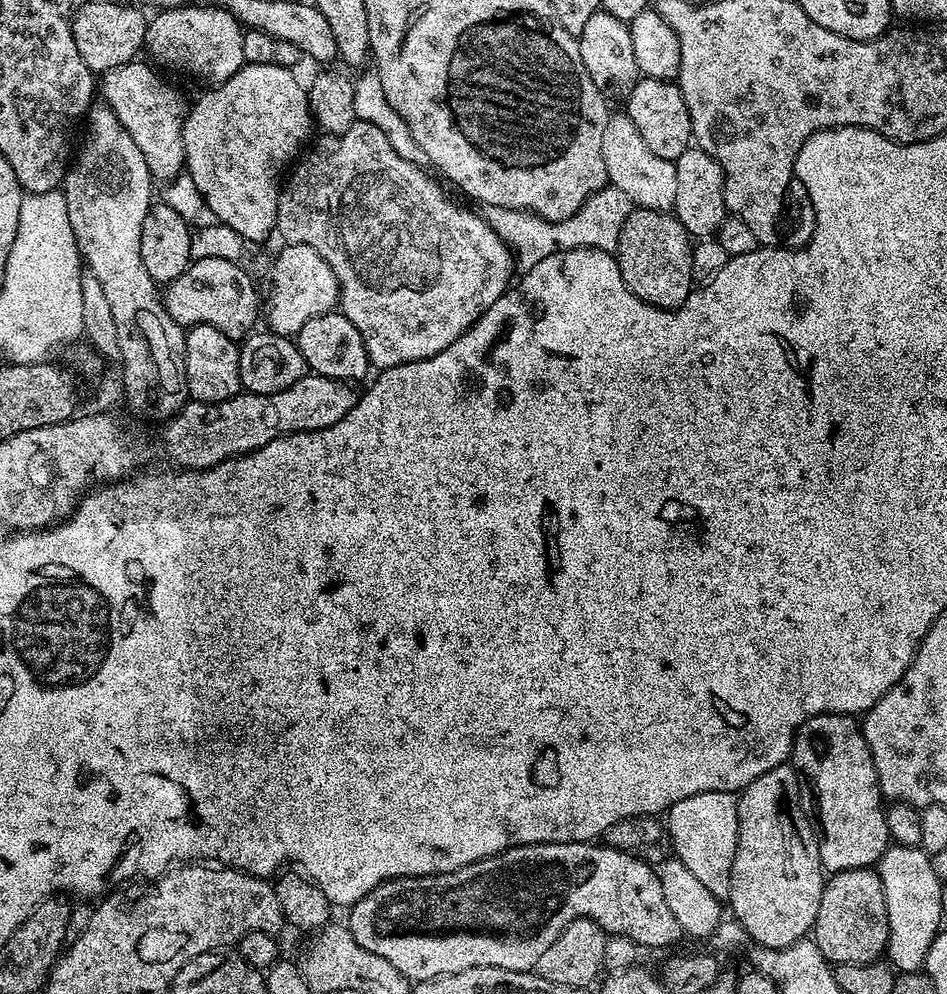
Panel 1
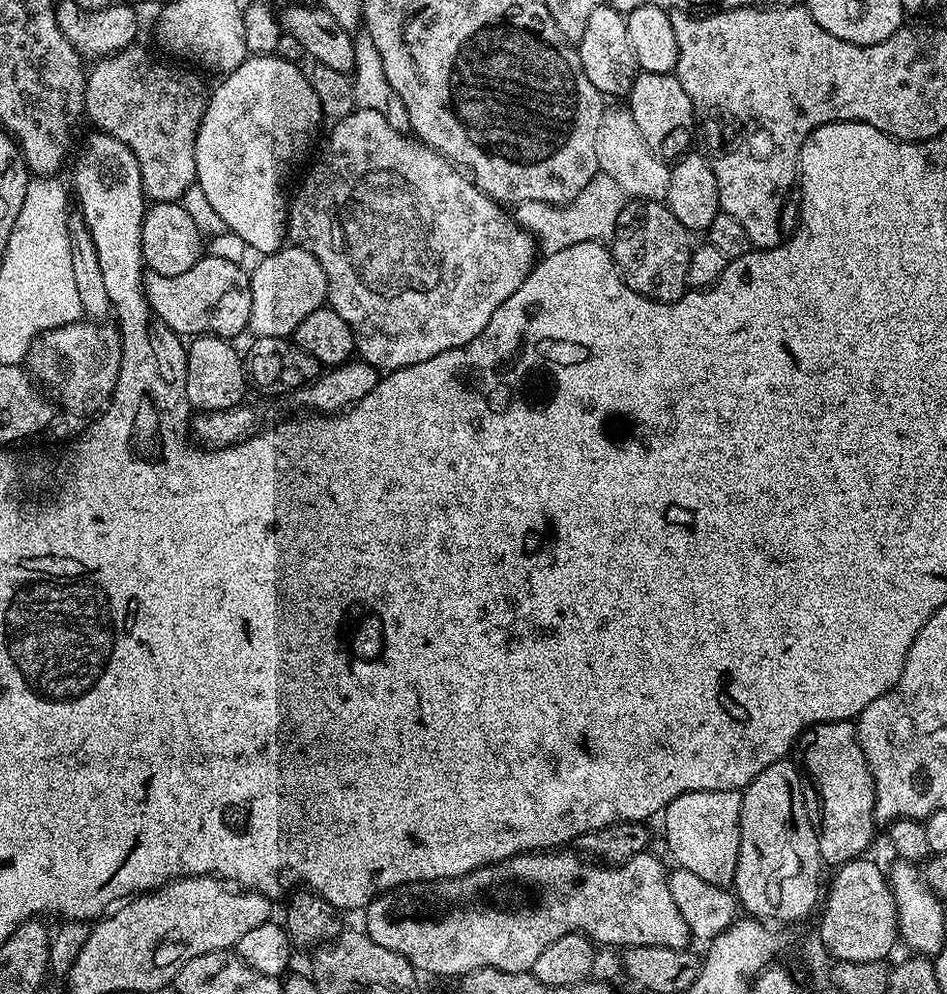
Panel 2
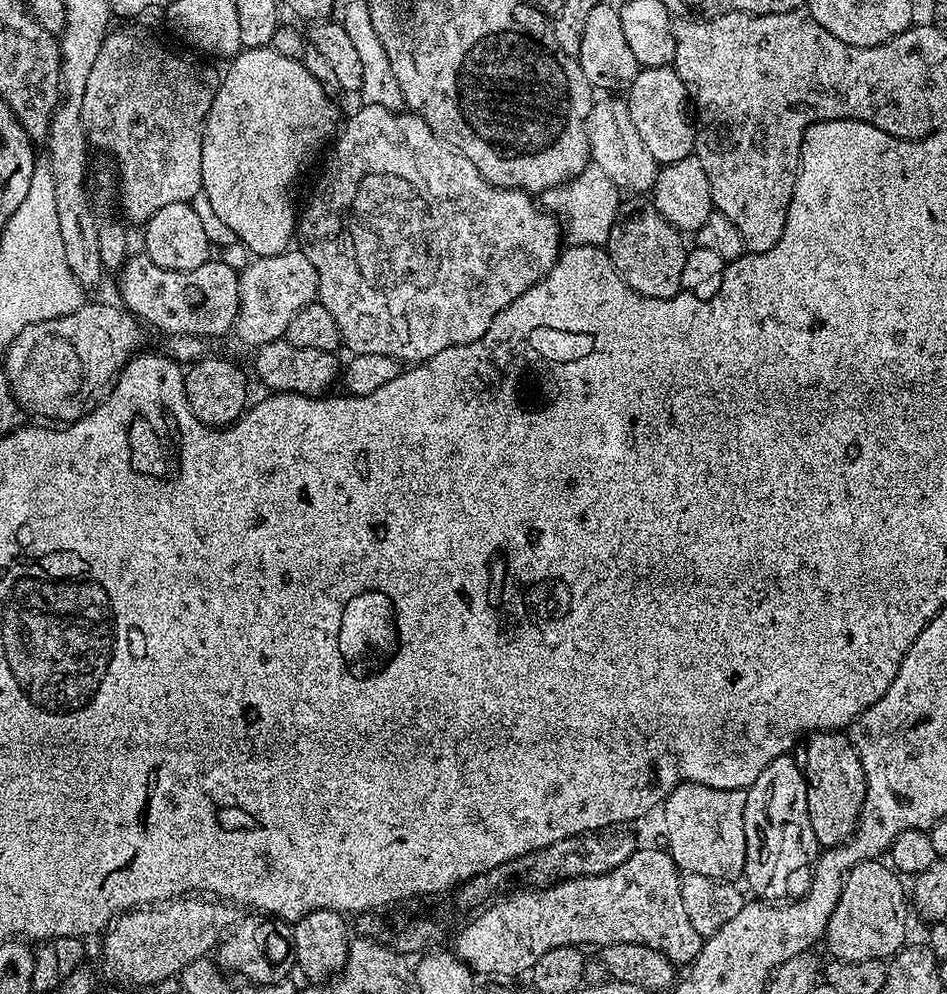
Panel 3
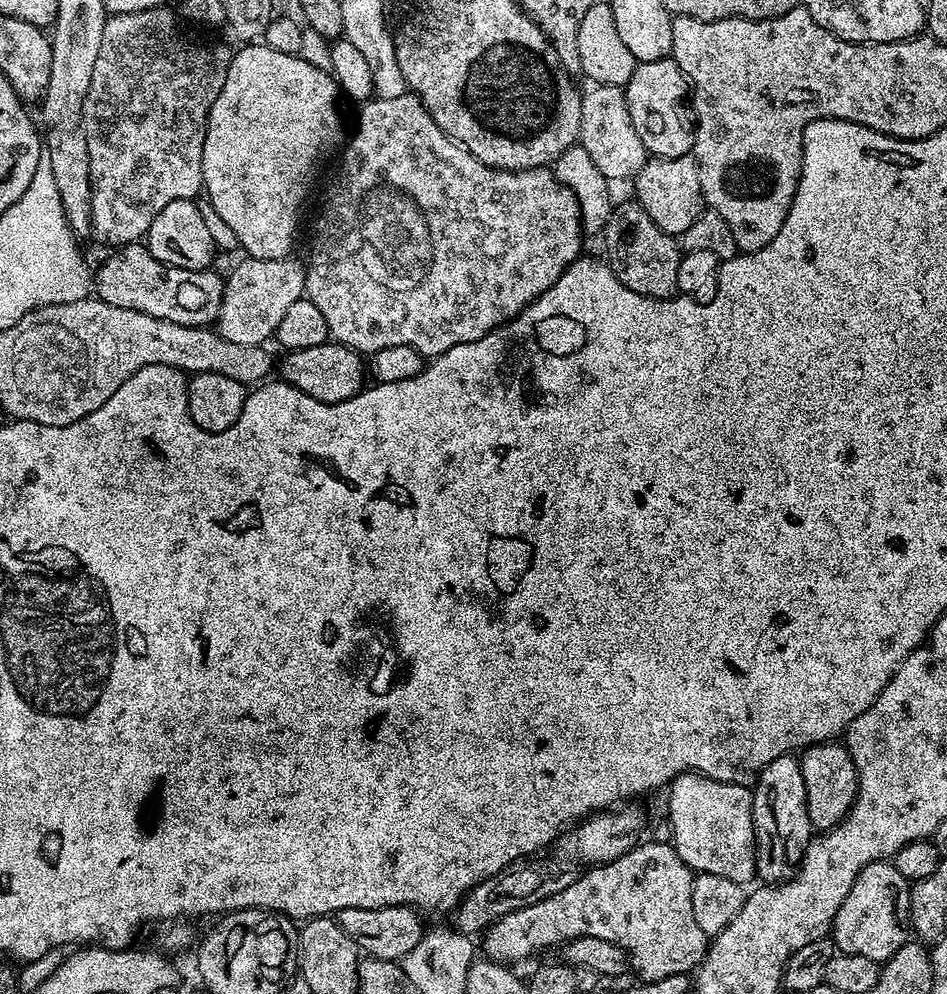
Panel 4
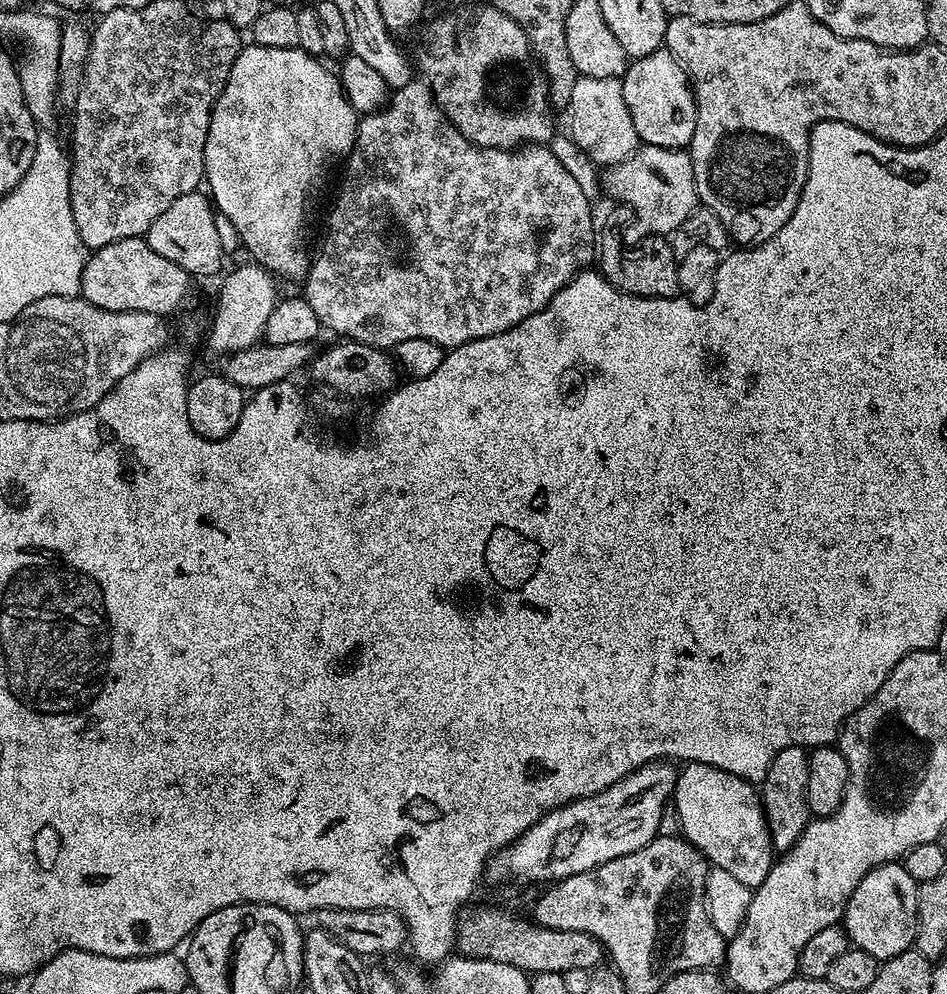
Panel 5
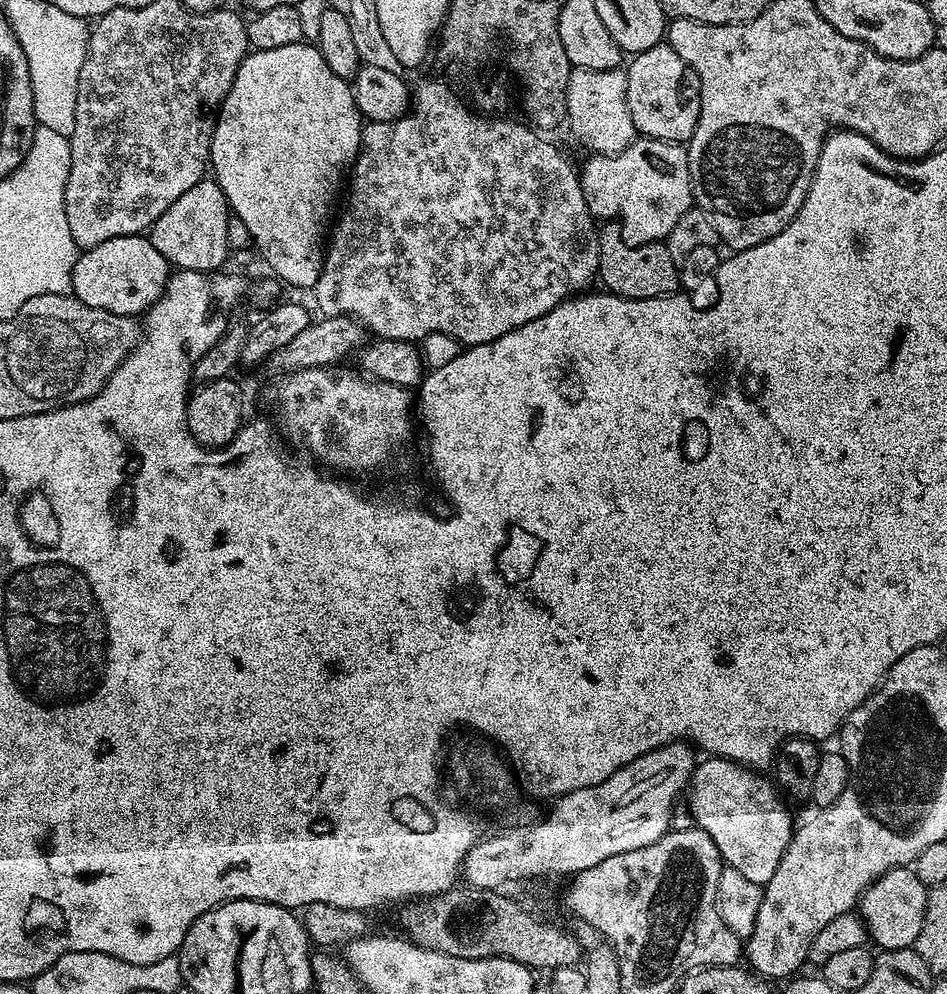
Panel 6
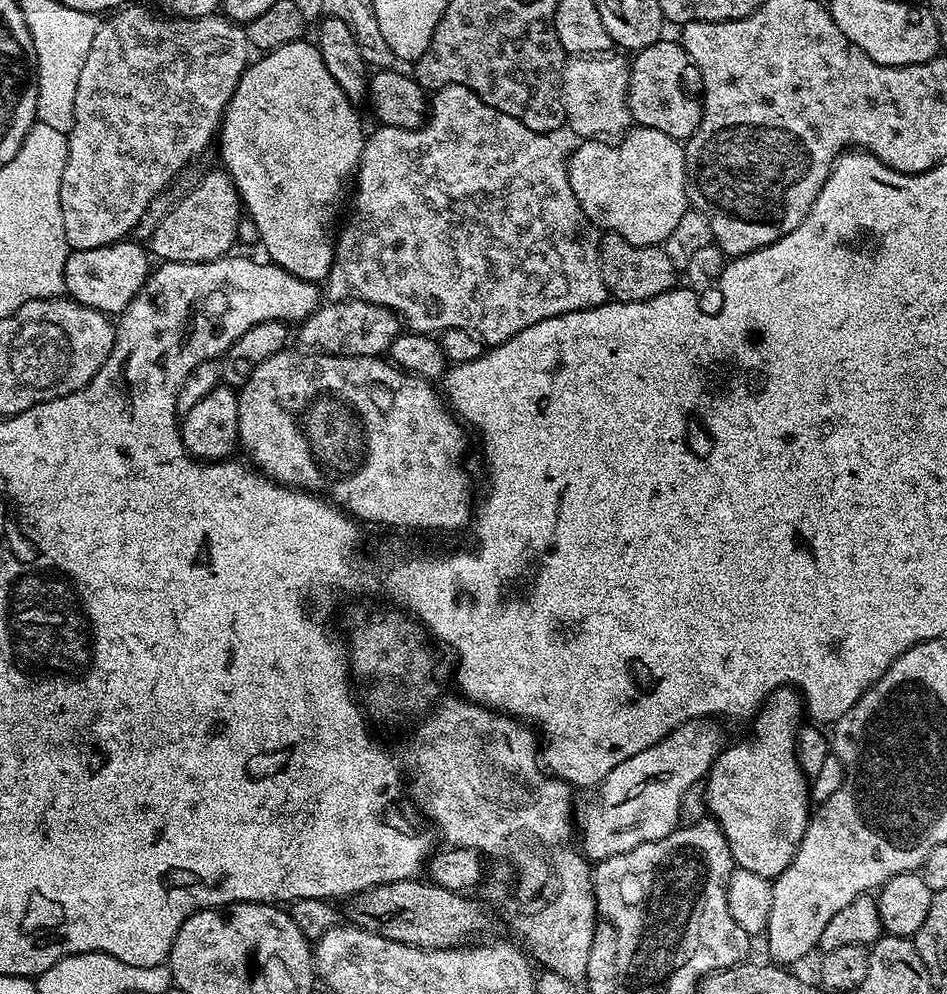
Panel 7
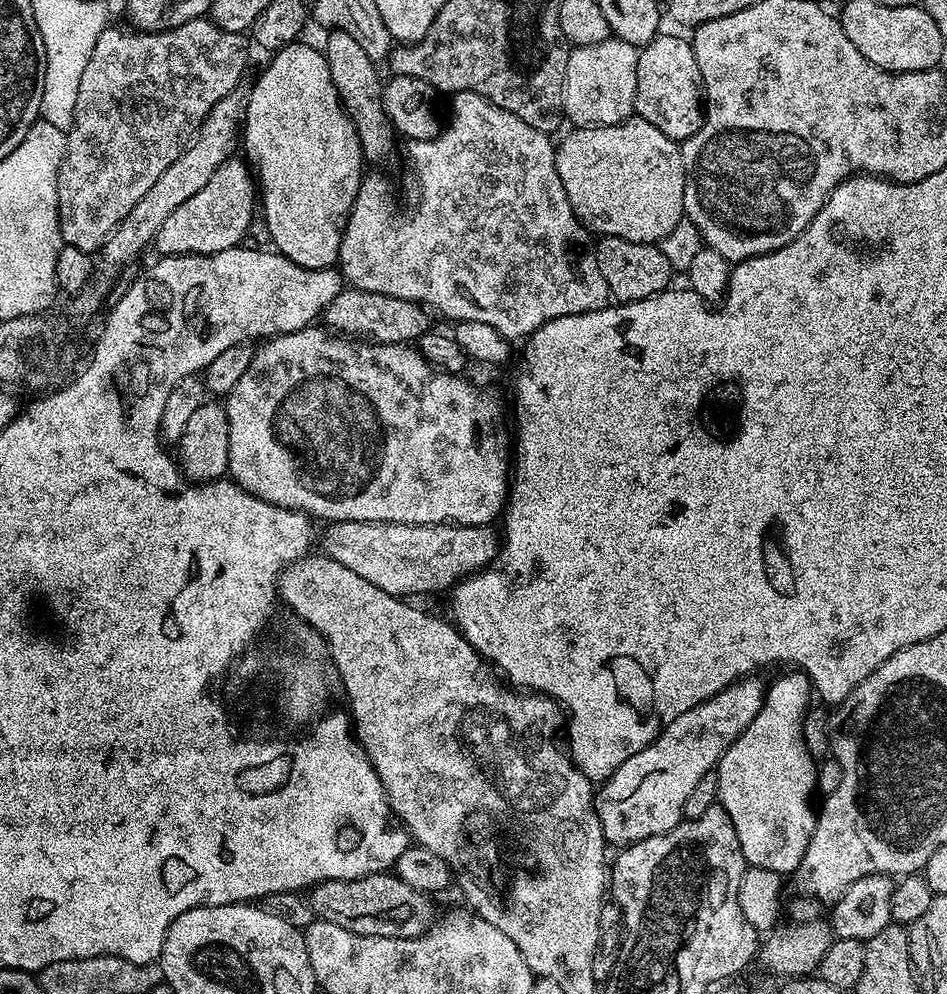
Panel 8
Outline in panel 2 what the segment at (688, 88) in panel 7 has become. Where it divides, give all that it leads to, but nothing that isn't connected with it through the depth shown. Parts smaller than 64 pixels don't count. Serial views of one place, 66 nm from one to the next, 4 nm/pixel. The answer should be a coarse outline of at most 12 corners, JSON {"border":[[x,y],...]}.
{"border":[[640,72],[626,107],[650,150],[691,149],[696,111],[675,74]]}

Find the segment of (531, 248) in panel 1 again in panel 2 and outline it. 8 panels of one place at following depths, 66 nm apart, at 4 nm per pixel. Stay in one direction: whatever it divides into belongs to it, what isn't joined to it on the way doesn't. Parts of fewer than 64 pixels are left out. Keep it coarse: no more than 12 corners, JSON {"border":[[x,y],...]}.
{"border":[[598,174],[563,206],[517,204],[539,251],[611,241],[622,186]]}

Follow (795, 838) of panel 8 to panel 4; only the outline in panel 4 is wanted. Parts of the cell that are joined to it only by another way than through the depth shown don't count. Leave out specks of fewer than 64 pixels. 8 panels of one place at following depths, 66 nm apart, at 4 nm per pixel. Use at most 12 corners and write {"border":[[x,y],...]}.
{"border":[[683,772],[671,845],[693,873],[756,876],[752,788]]}

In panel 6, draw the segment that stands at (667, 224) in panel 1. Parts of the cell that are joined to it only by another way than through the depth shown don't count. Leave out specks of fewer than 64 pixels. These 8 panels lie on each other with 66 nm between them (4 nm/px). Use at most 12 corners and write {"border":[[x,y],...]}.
{"border":[[615,223],[599,229],[598,280],[645,300],[681,287],[667,243],[630,246]]}

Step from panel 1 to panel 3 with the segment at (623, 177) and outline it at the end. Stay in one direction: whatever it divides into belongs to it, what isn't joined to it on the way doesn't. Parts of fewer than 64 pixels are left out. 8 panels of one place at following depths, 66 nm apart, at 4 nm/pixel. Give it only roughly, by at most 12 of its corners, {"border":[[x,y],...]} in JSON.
{"border":[[627,99],[593,103],[588,154],[625,193],[651,193],[658,165]]}

